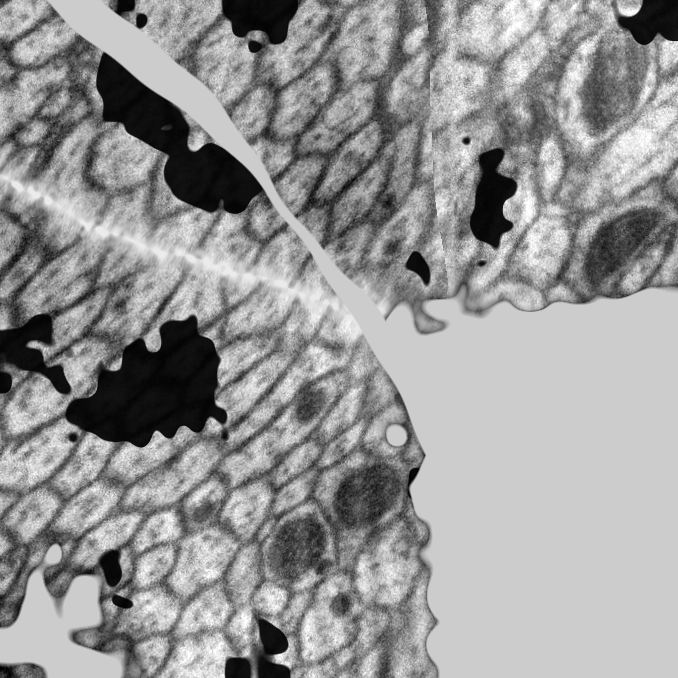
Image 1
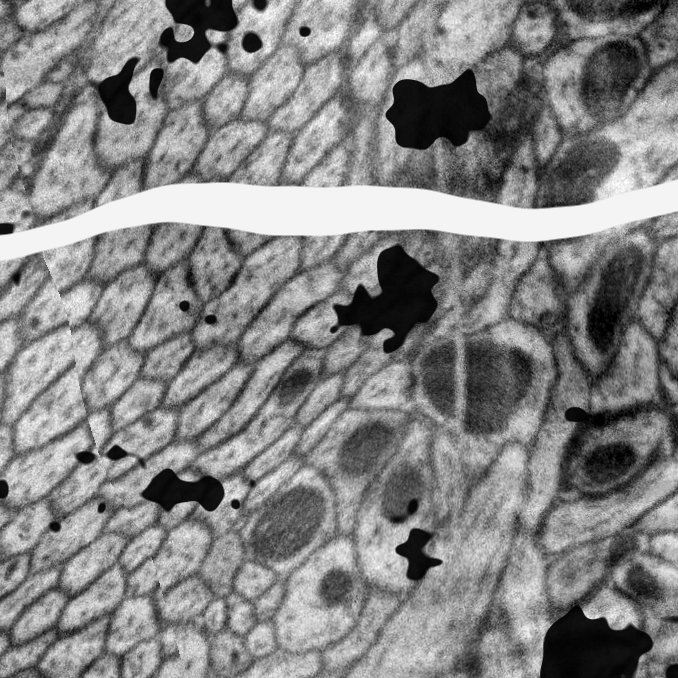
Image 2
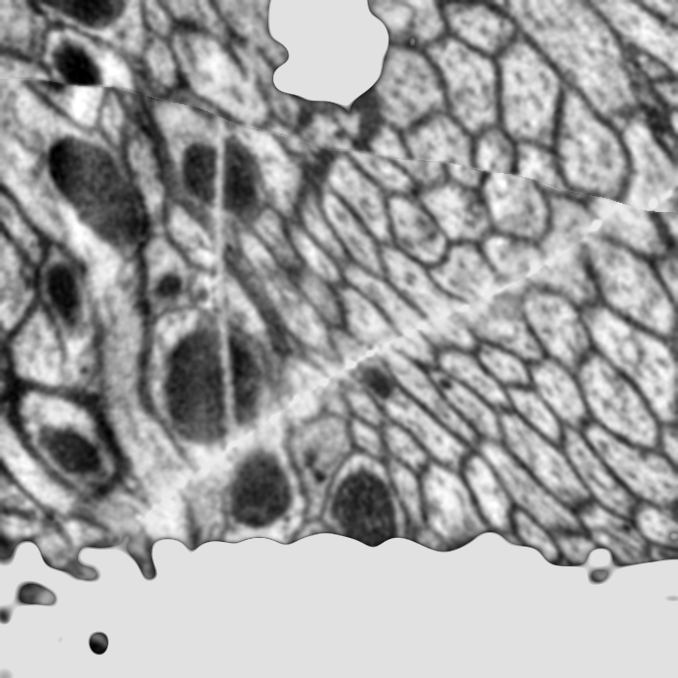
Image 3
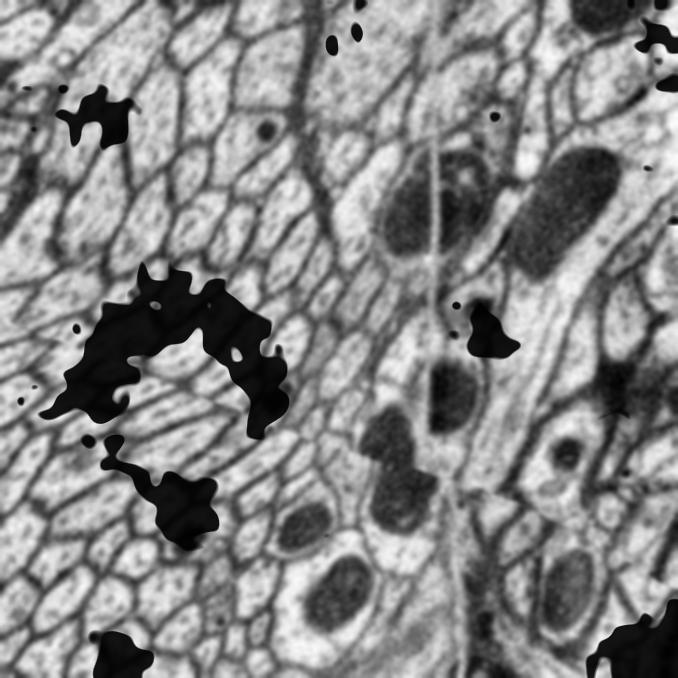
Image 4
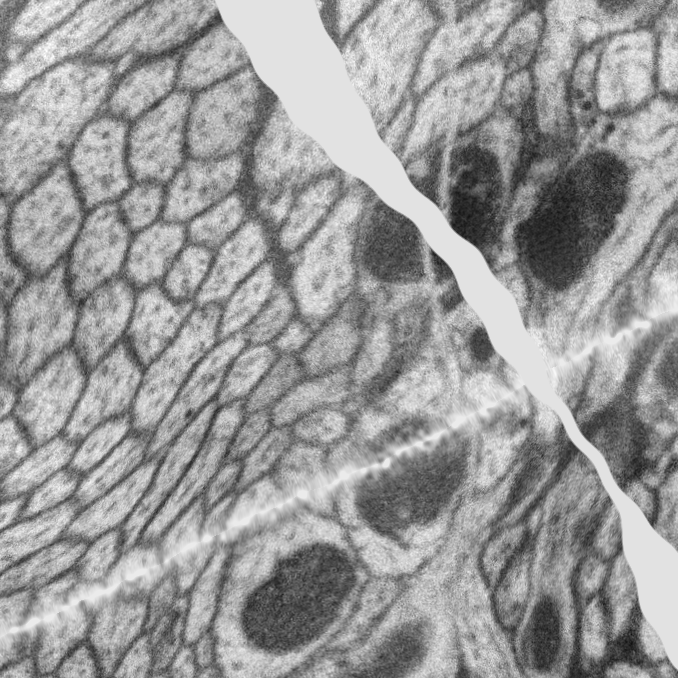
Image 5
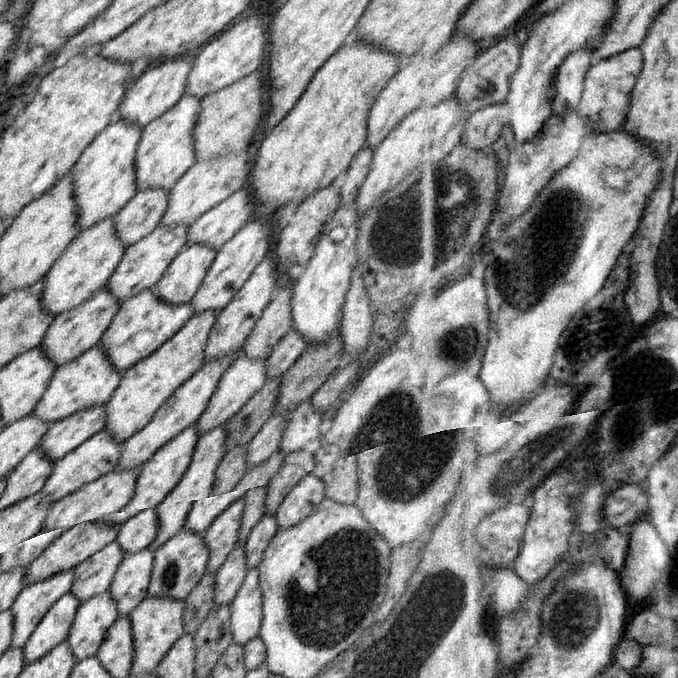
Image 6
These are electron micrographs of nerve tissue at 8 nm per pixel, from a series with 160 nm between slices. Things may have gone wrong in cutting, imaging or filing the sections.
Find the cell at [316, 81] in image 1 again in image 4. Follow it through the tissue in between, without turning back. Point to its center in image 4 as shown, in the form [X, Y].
[242, 138]

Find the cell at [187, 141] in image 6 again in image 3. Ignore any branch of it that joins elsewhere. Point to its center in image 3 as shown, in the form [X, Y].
[473, 84]

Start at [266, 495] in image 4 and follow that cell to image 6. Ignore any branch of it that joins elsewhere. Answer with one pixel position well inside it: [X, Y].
[221, 537]

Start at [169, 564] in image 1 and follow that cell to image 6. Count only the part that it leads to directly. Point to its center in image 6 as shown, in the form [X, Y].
[130, 585]

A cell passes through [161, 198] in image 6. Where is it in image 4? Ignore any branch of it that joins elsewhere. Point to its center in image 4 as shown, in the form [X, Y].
[189, 174]

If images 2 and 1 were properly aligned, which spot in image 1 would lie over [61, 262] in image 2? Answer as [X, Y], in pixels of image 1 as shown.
[40, 299]

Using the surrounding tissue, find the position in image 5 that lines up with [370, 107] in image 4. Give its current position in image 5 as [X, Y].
[395, 95]

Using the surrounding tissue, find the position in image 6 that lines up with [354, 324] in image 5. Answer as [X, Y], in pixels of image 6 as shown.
[353, 308]

